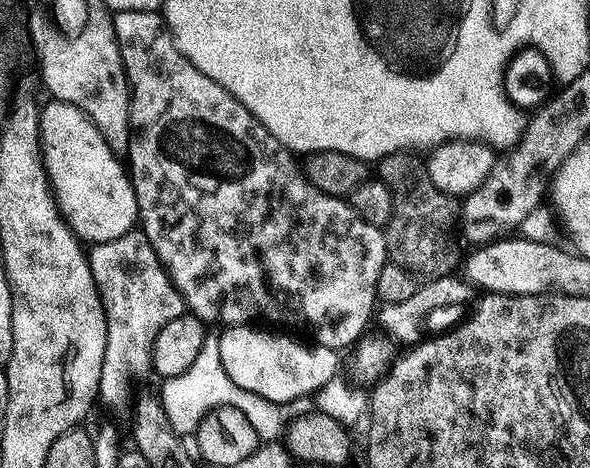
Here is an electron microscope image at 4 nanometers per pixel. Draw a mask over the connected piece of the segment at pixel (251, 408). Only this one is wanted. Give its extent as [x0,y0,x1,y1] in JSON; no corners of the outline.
[160,335,283,441]

